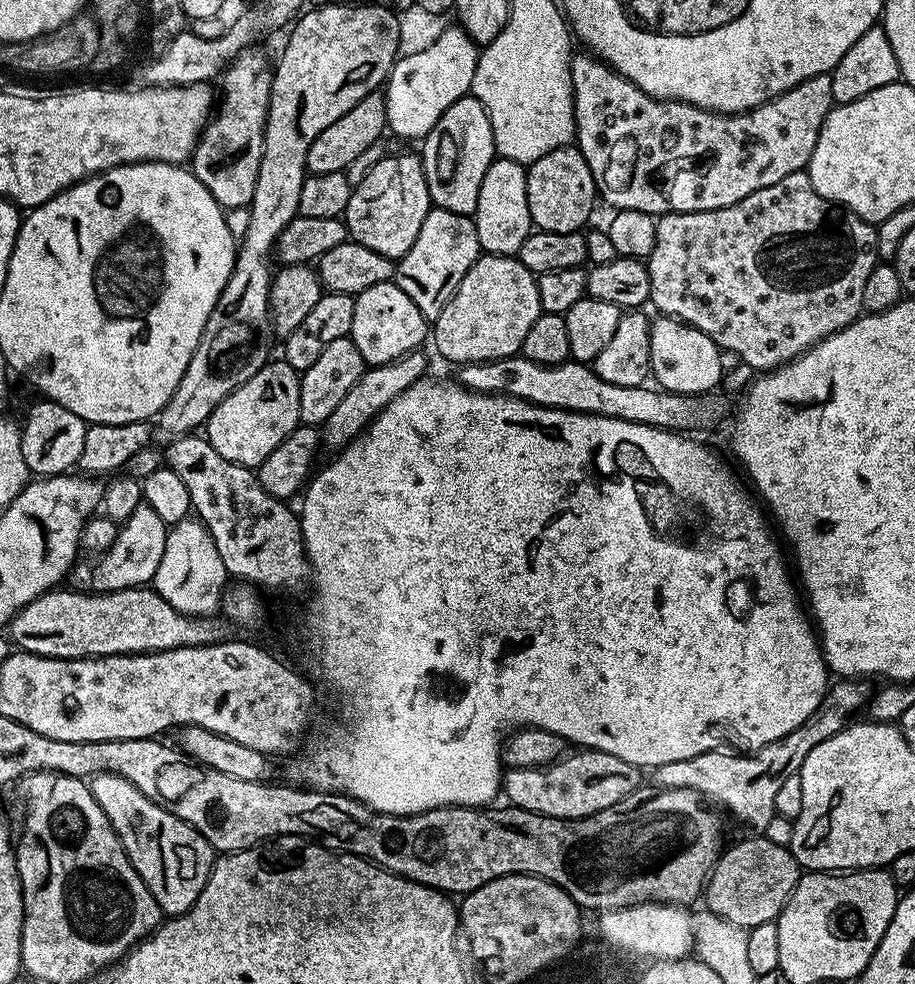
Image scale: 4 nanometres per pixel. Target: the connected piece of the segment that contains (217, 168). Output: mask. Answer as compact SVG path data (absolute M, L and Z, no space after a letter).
M243 51L224 68L220 92L218 88L218 111L205 124L190 161L190 170L198 182L202 182L202 186L214 194L225 210L247 209L251 205L262 162L273 69L270 60L268 64L267 58L256 51Z

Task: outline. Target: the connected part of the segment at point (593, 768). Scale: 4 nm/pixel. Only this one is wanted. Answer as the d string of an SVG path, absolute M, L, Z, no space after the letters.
M593 748L572 751L554 763L543 764L540 768L508 768L502 776L503 799L508 799L505 801L511 807L530 810L534 814L559 820L581 820L614 806L614 802L622 802L622 798L633 795L639 789L636 787L640 784L642 772L630 762L622 762L622 758L614 758L614 754L606 754Z

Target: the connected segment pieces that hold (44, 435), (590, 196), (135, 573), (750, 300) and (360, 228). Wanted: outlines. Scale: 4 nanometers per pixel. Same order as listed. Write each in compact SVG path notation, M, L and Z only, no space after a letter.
M40 398L37 401L29 410L28 417L22 420L20 430L22 458L26 458L28 471L36 478L71 473L80 463L88 425L82 418L78 418L78 414L70 414L66 406L58 406L58 402L47 398Z
M565 146L542 154L533 164L527 165L526 202L530 206L530 218L541 232L570 234L580 232L592 216L592 207L598 204L594 174L580 153L579 147Z
M140 503L138 510L134 510L134 514L130 514L130 518L119 525L114 542L97 559L100 561L93 566L92 572L84 572L83 563L72 565L70 580L76 583L72 584L77 589L93 594L151 585L158 562L162 562L162 550L166 550L168 529L169 525L164 524L148 504Z
M807 171L795 172L786 174L786 178L782 178L782 182L774 182L774 186L754 190L754 194L742 198L742 202L734 202L734 206L726 206L722 210L663 213L656 221L654 250L646 257L646 263L650 274L650 304L657 308L657 313L674 316L685 324L692 324L702 330L702 334L709 336L725 353L733 352L742 363L749 364L752 368L760 368L756 370L771 370L783 368L795 356L800 356L806 349L842 330L847 324L853 324L862 315L866 278L870 278L870 270L874 270L878 263L876 228L849 208L822 198L822 194L814 190Z
M404 152L401 156L382 157L360 181L355 181L342 219L348 228L349 237L355 243L369 247L393 262L399 262L406 250L414 246L414 238L418 238L418 230L422 230L422 222L426 222L426 214L433 206L430 190L426 186L423 159L419 155L411 156L410 153Z

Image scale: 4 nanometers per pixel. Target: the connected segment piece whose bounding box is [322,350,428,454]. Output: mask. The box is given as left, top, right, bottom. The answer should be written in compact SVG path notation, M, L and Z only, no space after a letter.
M420 350L408 352L397 360L365 367L358 382L354 382L354 386L350 386L350 391L342 397L342 402L338 402L338 406L330 413L330 418L324 420L322 425L323 447L329 448L332 454L347 448L387 404L394 398L398 398L398 394L402 394L419 380L425 379L427 372L424 371L428 368L428 360L422 353L423 351Z

